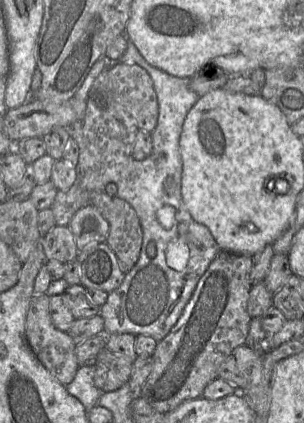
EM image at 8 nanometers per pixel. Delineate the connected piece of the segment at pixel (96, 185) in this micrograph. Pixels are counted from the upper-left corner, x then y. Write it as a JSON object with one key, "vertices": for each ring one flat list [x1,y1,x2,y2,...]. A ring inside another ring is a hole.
{"vertices":[[130,40,123,56,108,62,107,71,118,63,141,66,153,81,158,102,158,121,151,133,151,155,141,161,130,156,122,162,103,163,91,153,86,144,83,121,76,121,68,131,79,148,76,166,78,185,87,191,105,191,108,183,115,183,118,189,116,196,134,208,143,230,138,261,125,274,121,285,108,293,107,301,99,311,104,319,103,334,148,335,159,342,176,324,198,281,221,251,209,229,192,218,181,195,182,159,179,140,184,120,200,97,189,88,190,78,174,77,150,65],[166,180,174,183,173,194,165,193],[179,223,188,225,186,233,178,233]]}

